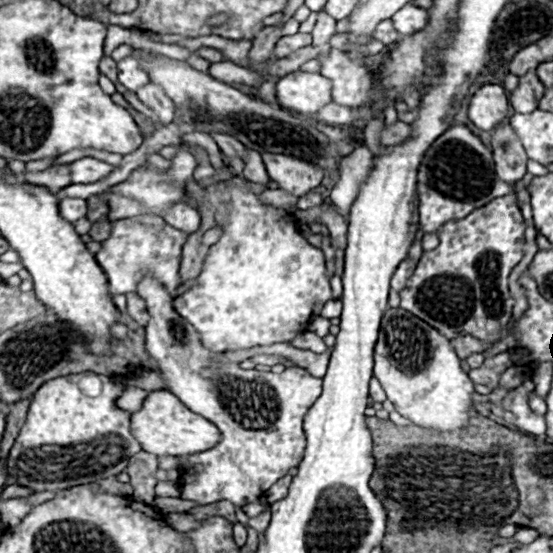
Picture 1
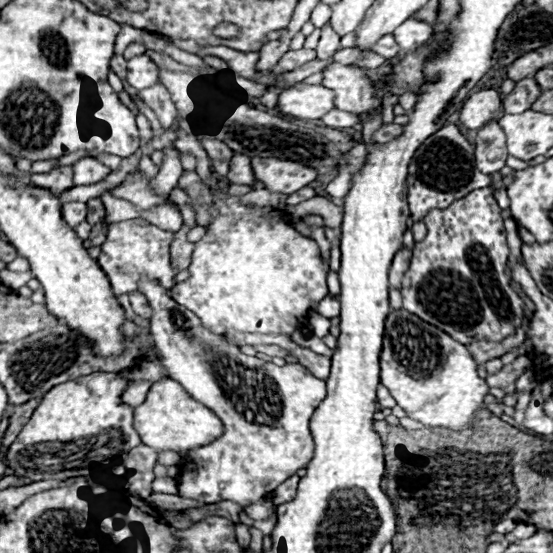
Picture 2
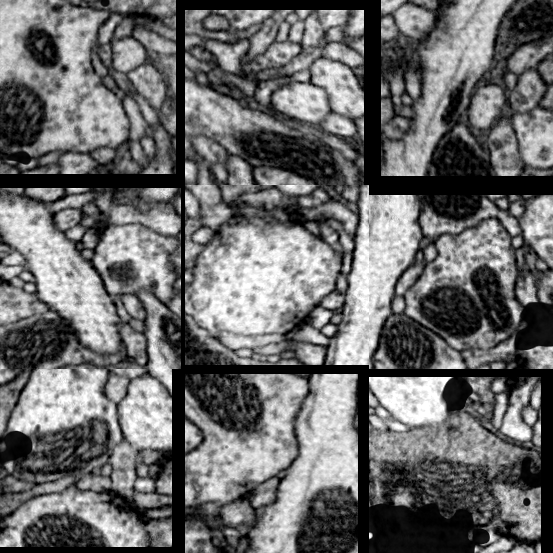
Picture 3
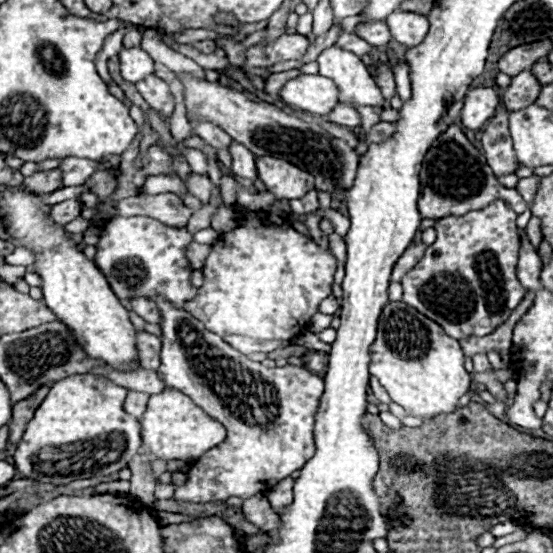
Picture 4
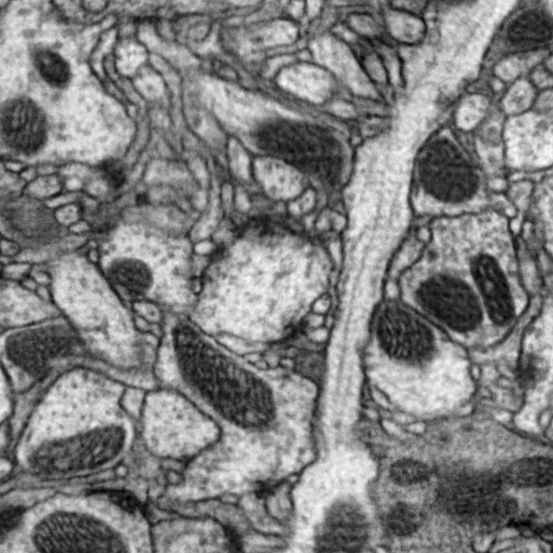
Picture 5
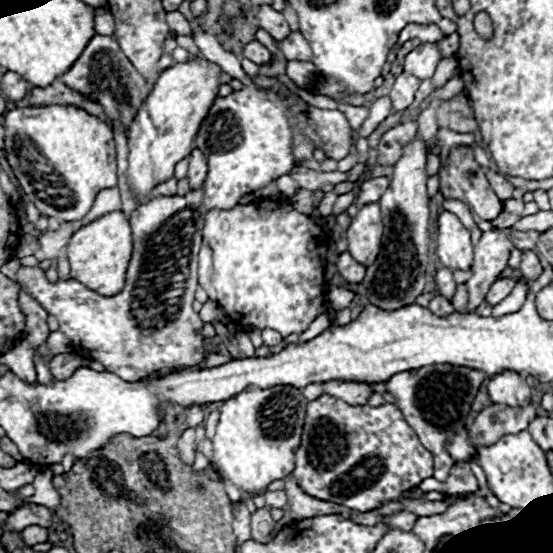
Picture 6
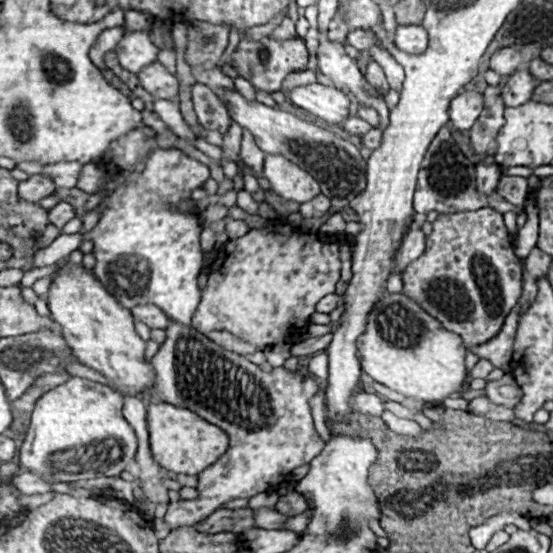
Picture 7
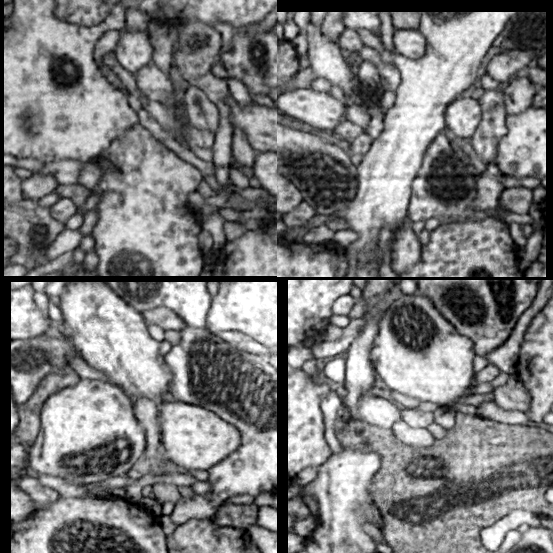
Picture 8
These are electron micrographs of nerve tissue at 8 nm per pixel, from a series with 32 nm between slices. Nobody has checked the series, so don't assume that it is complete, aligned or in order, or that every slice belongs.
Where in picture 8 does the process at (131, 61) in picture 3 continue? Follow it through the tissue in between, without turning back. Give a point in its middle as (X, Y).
(134, 51)

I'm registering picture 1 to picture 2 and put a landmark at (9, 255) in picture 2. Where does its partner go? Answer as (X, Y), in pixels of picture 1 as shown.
(2, 248)

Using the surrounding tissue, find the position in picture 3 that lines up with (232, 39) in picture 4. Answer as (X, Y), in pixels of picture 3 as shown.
(224, 44)

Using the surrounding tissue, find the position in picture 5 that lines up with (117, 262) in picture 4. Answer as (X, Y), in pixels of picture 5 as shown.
(120, 266)

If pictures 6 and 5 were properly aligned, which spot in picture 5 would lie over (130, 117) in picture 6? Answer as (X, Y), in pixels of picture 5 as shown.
(77, 346)

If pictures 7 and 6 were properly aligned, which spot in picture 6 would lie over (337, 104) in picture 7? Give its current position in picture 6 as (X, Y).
(458, 260)

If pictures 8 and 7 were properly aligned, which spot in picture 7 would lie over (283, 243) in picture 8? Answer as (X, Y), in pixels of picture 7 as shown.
(298, 232)

